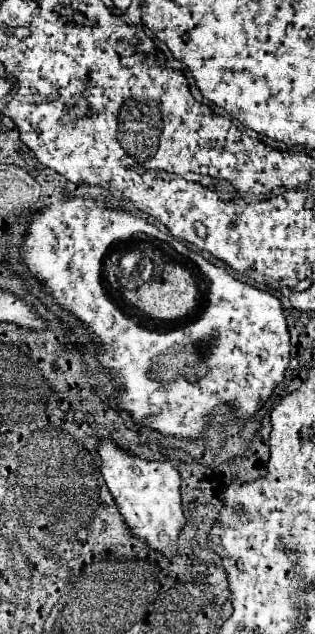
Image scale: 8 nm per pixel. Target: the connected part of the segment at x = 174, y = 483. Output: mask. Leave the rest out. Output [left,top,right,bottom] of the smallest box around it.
[98,439,186,557]

